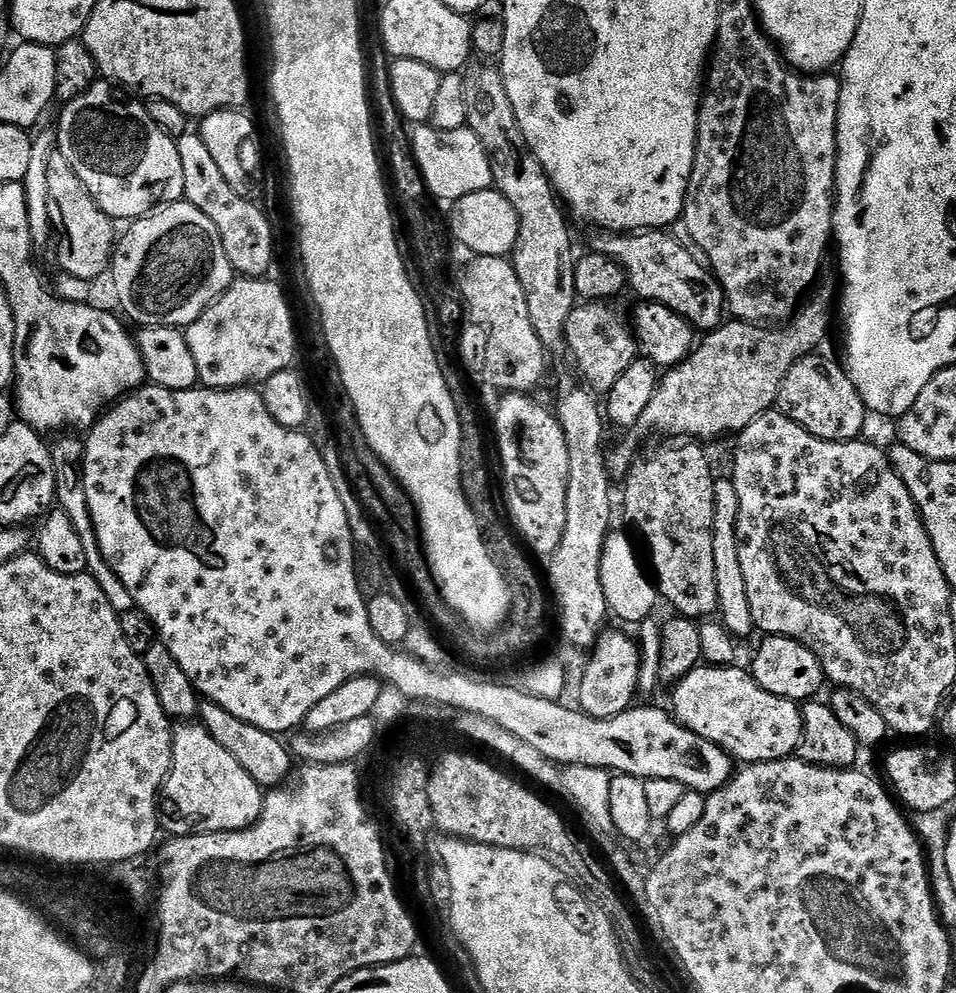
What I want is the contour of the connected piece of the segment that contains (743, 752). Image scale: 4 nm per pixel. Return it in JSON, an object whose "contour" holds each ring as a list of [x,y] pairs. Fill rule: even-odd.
{"contour":[[[701,666],[686,673],[675,681],[671,715],[741,765],[789,759],[802,742],[801,705],[762,690],[751,671],[738,667]]]}

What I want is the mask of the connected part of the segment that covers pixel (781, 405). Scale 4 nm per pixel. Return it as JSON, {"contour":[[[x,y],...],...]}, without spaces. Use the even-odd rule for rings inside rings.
{"contour":[[[813,354],[796,360],[778,390],[775,407],[786,418],[798,422],[814,438],[830,442],[846,442],[861,435],[864,423],[870,419],[868,408],[862,402],[854,382],[843,363],[827,360],[824,354]]]}

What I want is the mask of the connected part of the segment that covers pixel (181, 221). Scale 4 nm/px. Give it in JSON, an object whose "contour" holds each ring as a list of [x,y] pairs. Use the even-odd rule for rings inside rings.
{"contour":[[[187,200],[165,204],[150,215],[131,221],[127,228],[128,233],[119,237],[112,253],[110,277],[116,287],[116,296],[120,299],[119,311],[133,325],[187,329],[232,285],[232,263],[230,258],[226,258],[226,246],[222,246],[222,234],[218,234],[218,226],[214,226],[214,222],[210,222],[210,218],[206,218],[198,206],[189,204]]]}

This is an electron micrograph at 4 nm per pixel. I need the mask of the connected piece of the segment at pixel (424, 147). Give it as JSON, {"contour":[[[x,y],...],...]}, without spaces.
{"contour":[[[427,123],[413,127],[410,139],[418,170],[422,170],[428,192],[437,201],[455,202],[466,198],[466,194],[478,194],[478,190],[493,187],[488,151],[486,146],[482,146],[482,141],[478,134],[474,134],[474,130],[438,130],[433,128],[431,123]]]}

